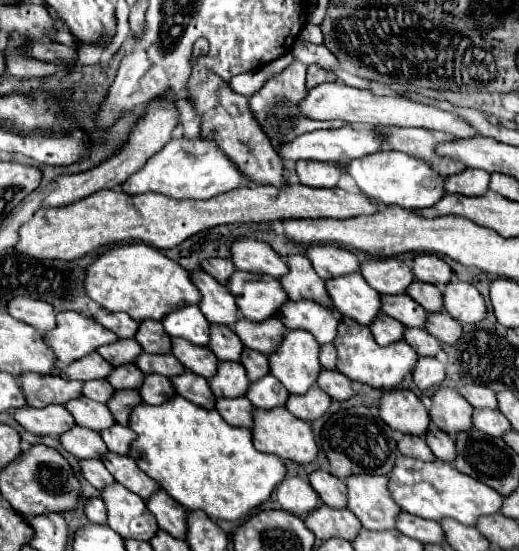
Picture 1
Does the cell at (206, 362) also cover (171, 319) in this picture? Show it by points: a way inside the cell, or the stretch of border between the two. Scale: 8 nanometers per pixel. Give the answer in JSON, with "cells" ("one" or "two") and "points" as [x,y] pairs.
{"cells":"two","points":[[172,338],[179,337],[182,339],[186,339],[186,341],[190,341],[190,343],[193,343],[197,346],[209,347]]}

